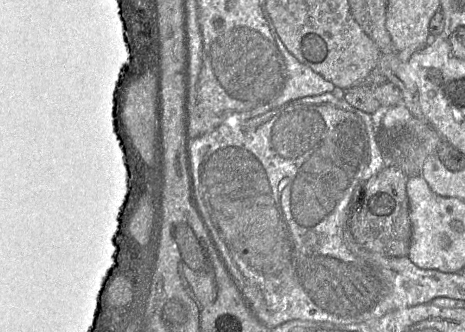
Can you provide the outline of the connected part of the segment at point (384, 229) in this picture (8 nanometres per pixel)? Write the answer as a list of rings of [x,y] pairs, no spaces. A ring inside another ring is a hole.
[[[387,165],[363,186],[348,218],[350,231],[360,246],[386,257],[407,257],[412,239],[409,200],[406,190],[408,179],[409,177],[401,169]]]

